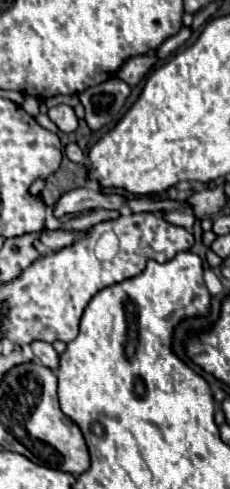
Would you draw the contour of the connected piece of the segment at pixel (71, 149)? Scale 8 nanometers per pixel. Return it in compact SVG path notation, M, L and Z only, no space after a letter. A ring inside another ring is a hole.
M76 143L66 145L66 155L68 155L68 159L70 159L70 161L74 161L74 163L88 165L87 157L82 153L82 151L80 151L80 147L78 147Z

